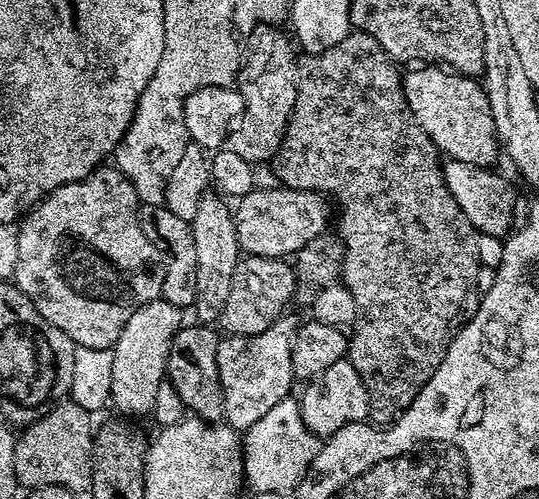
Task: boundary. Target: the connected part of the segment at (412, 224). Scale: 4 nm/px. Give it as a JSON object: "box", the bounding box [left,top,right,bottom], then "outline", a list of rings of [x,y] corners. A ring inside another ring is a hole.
{"box":[270,31,481,427],"outline":[[[363,31],[349,32],[342,43],[334,43],[326,51],[309,56],[305,65],[299,66],[296,75],[297,98],[294,99],[294,107],[289,115],[288,123],[284,126],[283,137],[274,157],[270,161],[270,167],[276,172],[276,177],[281,186],[285,189],[301,189],[307,193],[316,193],[331,199],[340,208],[340,218],[335,218],[334,229],[338,234],[342,246],[340,259],[340,276],[342,284],[348,288],[350,295],[354,297],[356,308],[356,323],[354,332],[351,334],[348,343],[347,360],[352,362],[354,371],[362,379],[362,383],[368,392],[368,412],[371,420],[377,426],[383,427],[392,424],[404,410],[410,407],[410,403],[426,387],[430,375],[438,371],[442,359],[446,355],[448,345],[456,338],[456,333],[466,324],[478,311],[480,306],[480,293],[475,285],[475,279],[481,267],[478,253],[476,228],[462,215],[454,195],[444,182],[444,171],[442,168],[442,157],[436,145],[422,131],[422,127],[414,119],[412,112],[408,110],[406,95],[404,94],[404,82],[402,73],[397,62],[389,57],[388,53],[381,47],[376,39],[369,33]]]}

